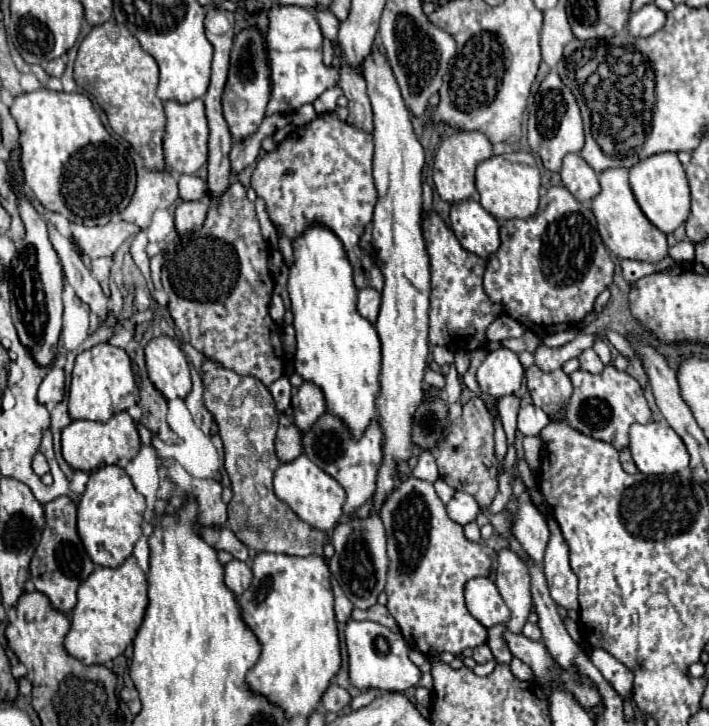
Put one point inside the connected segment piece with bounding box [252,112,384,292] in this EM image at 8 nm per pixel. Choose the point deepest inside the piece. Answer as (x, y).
(321, 174)

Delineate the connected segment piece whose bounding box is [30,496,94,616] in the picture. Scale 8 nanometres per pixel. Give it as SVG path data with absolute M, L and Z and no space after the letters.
M60 496L48 502L44 506L44 512L46 512L46 530L30 562L30 574L36 590L50 598L52 608L68 616L76 606L76 590L92 574L94 564L88 558L76 532L76 504L68 496Z

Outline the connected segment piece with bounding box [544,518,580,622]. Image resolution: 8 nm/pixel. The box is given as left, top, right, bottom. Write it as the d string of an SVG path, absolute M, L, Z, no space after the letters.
M554 518L548 520L550 542L544 554L544 574L548 580L550 596L554 602L568 610L568 618L578 622L578 578L568 562L568 544L560 534L560 528Z

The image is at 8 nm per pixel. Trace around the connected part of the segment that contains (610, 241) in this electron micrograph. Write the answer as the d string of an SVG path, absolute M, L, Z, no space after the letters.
M606 170L600 174L600 194L592 200L592 212L598 222L598 232L602 236L602 242L610 248L612 254L618 258L628 260L640 260L648 264L658 264L668 256L668 242L666 234L662 234L656 226L648 222L648 218L642 214L638 202L634 200L634 194L628 186L628 170Z

